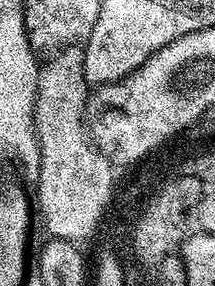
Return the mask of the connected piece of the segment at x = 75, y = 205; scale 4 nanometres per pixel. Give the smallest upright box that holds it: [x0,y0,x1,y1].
[33,46,115,244]

